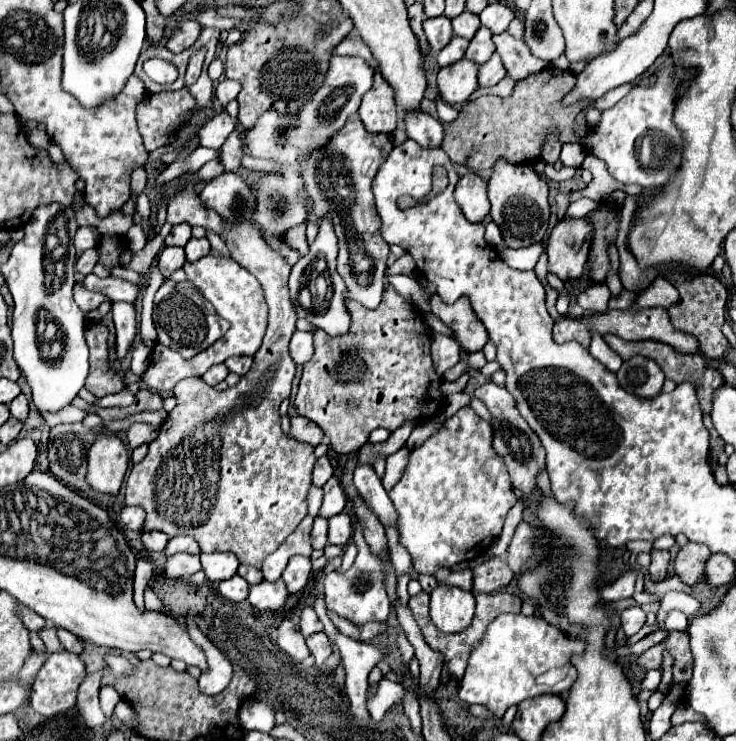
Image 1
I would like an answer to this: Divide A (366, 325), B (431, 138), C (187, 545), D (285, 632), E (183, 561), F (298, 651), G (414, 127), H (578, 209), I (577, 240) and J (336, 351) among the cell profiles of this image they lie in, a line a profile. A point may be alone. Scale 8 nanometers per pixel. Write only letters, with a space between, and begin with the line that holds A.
A J
B G
C
D F
E
H
I

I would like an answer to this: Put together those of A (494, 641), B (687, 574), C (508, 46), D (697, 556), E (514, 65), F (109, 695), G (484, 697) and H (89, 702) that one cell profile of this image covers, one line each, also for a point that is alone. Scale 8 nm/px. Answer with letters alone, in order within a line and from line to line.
A G
B D
C E
F
H

